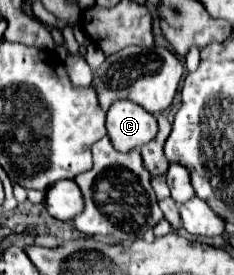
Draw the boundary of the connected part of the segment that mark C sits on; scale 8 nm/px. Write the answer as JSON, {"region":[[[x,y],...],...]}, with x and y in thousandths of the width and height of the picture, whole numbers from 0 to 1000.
{"region":[[[504,360],[453,411],[453,469],[504,549],[556,549],[650,513],[675,476],[658,418],[556,360]]]}

